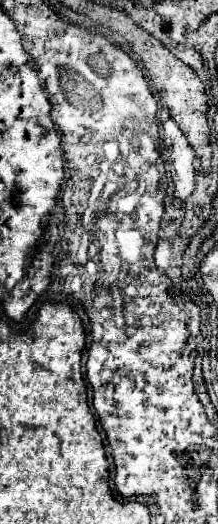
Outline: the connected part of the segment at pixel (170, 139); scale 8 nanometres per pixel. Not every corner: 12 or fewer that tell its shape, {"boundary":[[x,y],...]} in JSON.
{"boundary":[[171,117],[163,151],[173,169],[175,195],[185,201],[197,183],[195,153]]}

